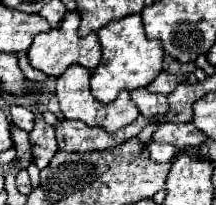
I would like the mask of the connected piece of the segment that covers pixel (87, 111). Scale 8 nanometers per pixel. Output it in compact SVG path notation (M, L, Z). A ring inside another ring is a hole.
M69 66L67 72L57 78L57 98L61 104L63 116L67 116L69 120L81 120L87 126L99 126L105 132L115 132L135 122L135 118L139 116L139 110L129 94L119 94L119 98L111 106L99 106L95 98L91 98L91 90L87 82L89 82L89 70L83 70L83 66Z

